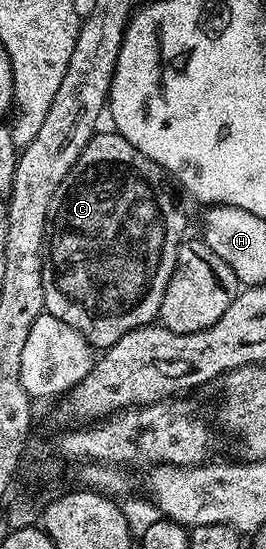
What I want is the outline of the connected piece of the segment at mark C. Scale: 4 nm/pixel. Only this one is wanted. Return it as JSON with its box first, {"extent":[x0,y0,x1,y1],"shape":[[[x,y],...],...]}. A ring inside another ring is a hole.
{"extent":[43,132,187,351],"shape":[[[97,132],[85,144],[77,164],[61,180],[51,201],[43,255],[43,308],[65,320],[96,351],[117,344],[121,336],[158,319],[165,288],[173,276],[180,242],[187,222],[167,187],[162,166],[145,156],[118,132]]]}

